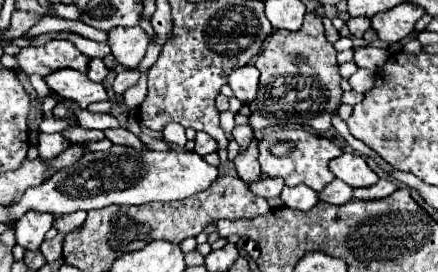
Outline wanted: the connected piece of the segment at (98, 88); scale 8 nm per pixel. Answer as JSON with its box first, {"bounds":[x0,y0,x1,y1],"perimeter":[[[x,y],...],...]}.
{"bounds":[46,68,108,108],"perimeter":[[[62,68],[46,78],[46,84],[50,90],[54,90],[58,96],[76,100],[80,108],[86,108],[92,102],[102,102],[108,100],[108,94],[104,90],[104,84],[96,84],[88,80],[86,74],[70,68]]]}

